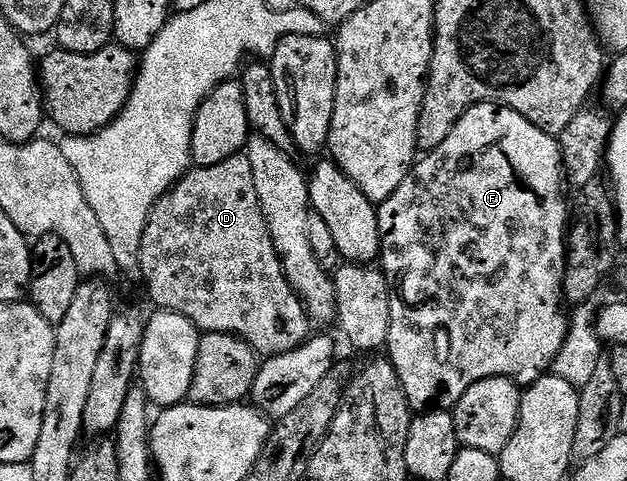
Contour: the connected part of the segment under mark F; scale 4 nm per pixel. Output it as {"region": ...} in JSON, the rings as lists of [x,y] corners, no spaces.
{"region":[[[481,103],[468,109],[464,117],[456,121],[452,133],[444,137],[441,145],[425,152],[415,162],[408,177],[404,177],[400,189],[396,189],[396,193],[392,193],[392,197],[388,197],[388,201],[378,207],[382,242],[380,270],[386,276],[391,294],[391,328],[384,347],[386,351],[390,350],[390,364],[400,377],[400,385],[404,389],[406,400],[410,402],[411,412],[453,412],[460,397],[464,397],[464,393],[468,393],[468,389],[472,389],[476,381],[504,377],[519,385],[529,385],[553,368],[560,353],[560,345],[564,345],[564,337],[570,328],[562,293],[568,250],[568,199],[566,203],[562,187],[564,188],[562,150],[558,148],[557,138],[536,129],[532,121],[520,117],[520,113],[512,109],[498,103]]]}

